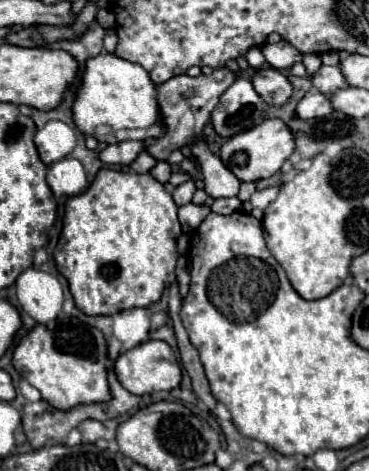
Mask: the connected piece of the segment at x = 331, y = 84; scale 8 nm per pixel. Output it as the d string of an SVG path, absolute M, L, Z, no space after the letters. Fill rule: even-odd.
M321 65L321 69L315 73L315 77L311 77L311 81L315 83L315 87L323 95L331 95L337 89L343 89L347 85L341 69L339 67L329 67L329 65Z

